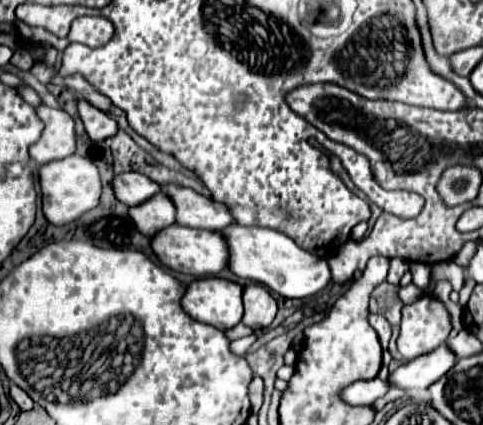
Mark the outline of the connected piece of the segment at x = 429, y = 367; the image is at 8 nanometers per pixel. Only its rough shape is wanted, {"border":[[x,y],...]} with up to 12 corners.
{"border":[[442,344],[404,362],[388,376],[390,388],[422,390],[444,376],[456,356]]}

